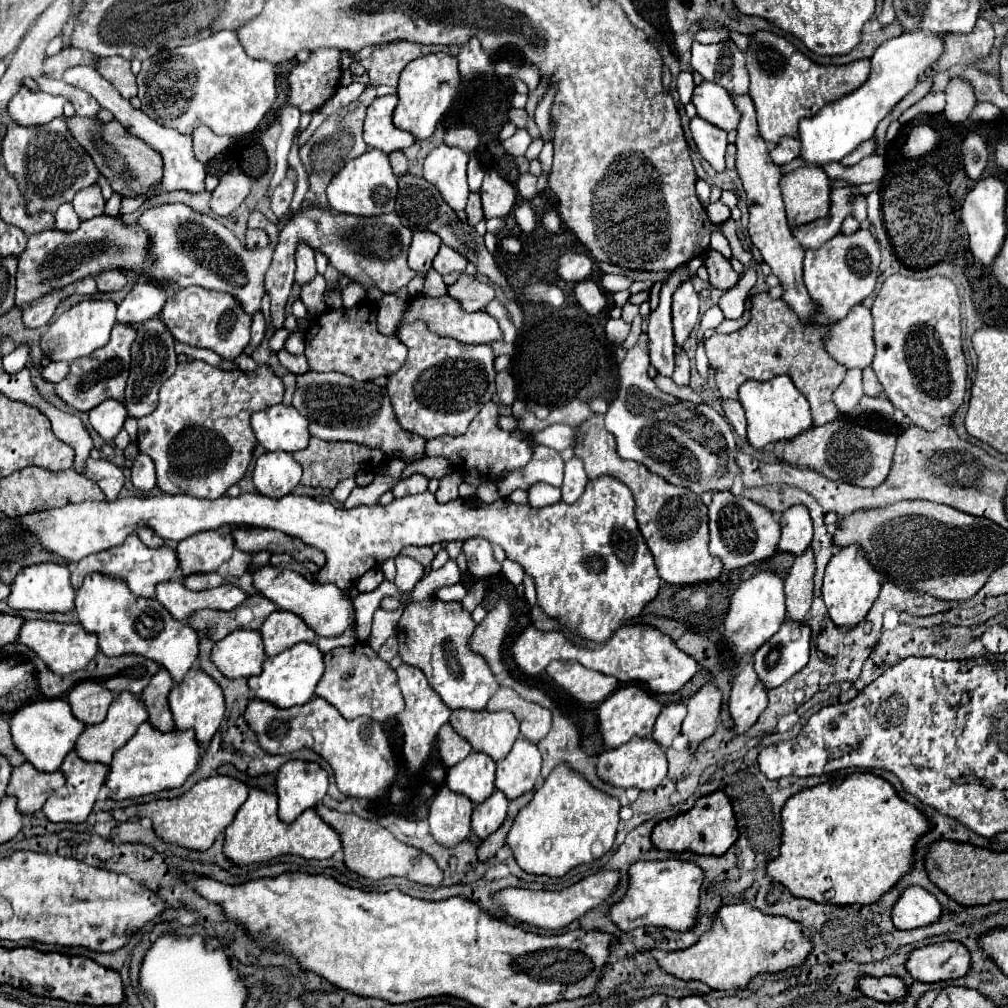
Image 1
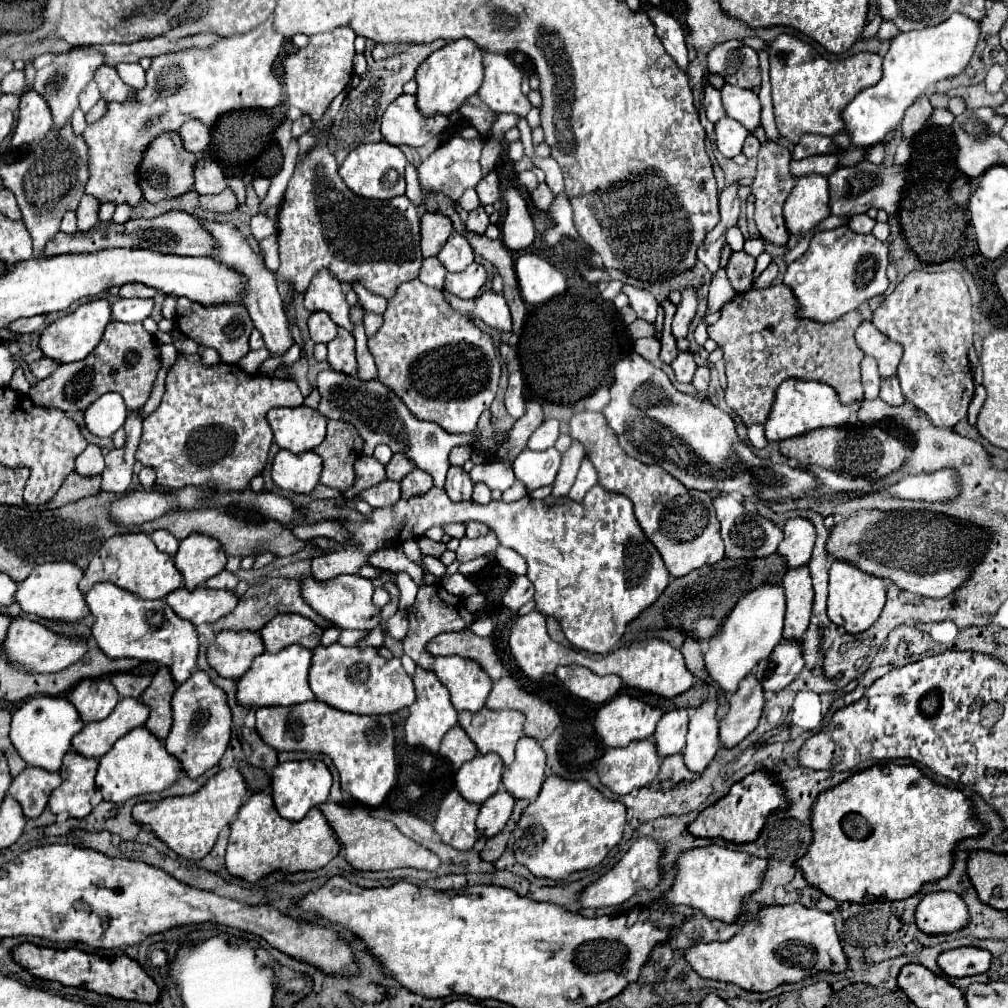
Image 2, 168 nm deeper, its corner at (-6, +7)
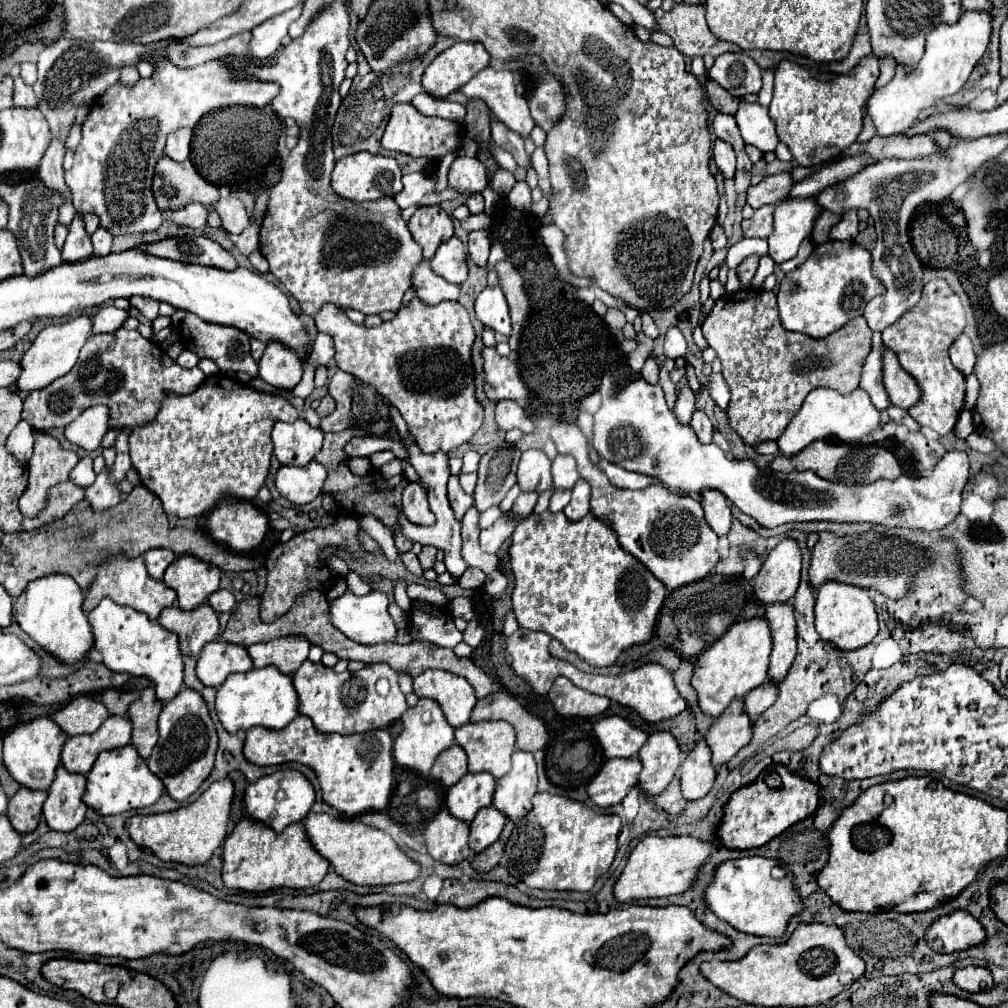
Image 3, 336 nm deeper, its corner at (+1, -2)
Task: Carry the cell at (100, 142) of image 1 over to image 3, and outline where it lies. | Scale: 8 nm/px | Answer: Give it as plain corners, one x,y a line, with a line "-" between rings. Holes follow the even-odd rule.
165,155
157,161
155,167
153,195
159,209
163,211
183,209
189,203
201,203
205,207
211,207
219,201
219,189
207,183
189,159
177,163

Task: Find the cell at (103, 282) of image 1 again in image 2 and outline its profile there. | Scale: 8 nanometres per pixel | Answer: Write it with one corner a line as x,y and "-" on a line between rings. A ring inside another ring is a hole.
124,284
120,288
120,298
150,298
156,296
156,290
144,284

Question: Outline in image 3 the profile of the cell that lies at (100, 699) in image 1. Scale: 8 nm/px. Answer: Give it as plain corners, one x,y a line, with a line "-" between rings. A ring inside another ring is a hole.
89,695
75,697
67,707
57,711
51,719
67,733
67,735
81,735
93,733
99,725
107,719
107,709
103,703

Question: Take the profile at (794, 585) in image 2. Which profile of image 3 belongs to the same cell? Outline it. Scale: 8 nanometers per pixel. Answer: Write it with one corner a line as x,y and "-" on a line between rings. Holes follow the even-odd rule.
769,605
765,611
765,619
771,629
773,653
769,663
769,681
779,685
795,659
797,653
797,633
795,633
795,615
791,613
791,605

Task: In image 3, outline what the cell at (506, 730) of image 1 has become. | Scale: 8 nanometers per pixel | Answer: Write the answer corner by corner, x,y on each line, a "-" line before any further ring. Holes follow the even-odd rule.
507,721
467,723
455,729
455,741
469,757
469,773
487,771
499,779
511,769
515,729

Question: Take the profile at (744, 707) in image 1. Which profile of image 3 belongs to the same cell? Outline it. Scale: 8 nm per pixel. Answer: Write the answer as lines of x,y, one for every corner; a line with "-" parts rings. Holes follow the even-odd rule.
733,701
723,717
715,719
705,735
705,743
713,753
713,767
719,769
751,741
751,721
745,715
743,701

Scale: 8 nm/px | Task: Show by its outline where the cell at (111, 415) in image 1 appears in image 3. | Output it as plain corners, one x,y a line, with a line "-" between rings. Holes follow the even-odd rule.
95,405
83,411
71,425
65,427
65,437
69,443
83,447
87,451
95,451
109,431
109,409
105,405

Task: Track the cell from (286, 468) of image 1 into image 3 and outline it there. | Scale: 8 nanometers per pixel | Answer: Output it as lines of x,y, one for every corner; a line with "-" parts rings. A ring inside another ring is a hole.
311,461
305,467
281,467
275,477
275,485
283,497
295,505
307,505
317,495
321,495
323,483
327,479
327,469

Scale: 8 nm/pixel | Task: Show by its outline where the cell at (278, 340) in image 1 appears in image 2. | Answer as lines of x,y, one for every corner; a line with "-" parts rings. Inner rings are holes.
262,348
262,350
258,350
258,352
248,352
248,354
238,362
238,366
240,366
244,372
248,372
248,374
256,374
258,366
260,366
264,360
268,360
268,358
272,358
272,354
268,352
268,348

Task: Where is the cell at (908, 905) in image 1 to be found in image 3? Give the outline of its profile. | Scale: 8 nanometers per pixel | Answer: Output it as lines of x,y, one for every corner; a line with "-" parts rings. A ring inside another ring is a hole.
955,911
947,917
941,917
927,929
927,943
941,945
939,953
963,951
969,947
983,945
987,941
985,927
965,911

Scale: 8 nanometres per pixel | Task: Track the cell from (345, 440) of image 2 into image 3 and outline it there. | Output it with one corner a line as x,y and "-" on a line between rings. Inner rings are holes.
345,429
345,431
339,431
339,433
325,433
325,441
323,441
323,447
321,451
317,453
315,461
319,461
321,465
327,467
329,471
329,477
323,485
323,493
329,493
333,495
333,501
339,503
339,509
343,513
349,513
349,515
373,515
375,519
379,519
385,527
389,527
393,531
393,539
395,539
395,547
399,553
407,553
411,551
413,547
413,541
403,537
401,533
401,527
399,527
399,515
403,513
401,509
401,493
403,489
411,483
405,475
397,475
393,479
383,479
379,470
371,471
363,477
359,475
353,475
349,469
347,469
347,461
349,457
345,455
343,451
343,445
353,437
353,429

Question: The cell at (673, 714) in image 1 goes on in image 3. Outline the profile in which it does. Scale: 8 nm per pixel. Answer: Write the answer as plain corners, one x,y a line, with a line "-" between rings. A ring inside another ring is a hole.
653,733
639,751
643,765
639,773
639,789
647,795
659,795
673,781
677,767
683,761
683,753
671,733

